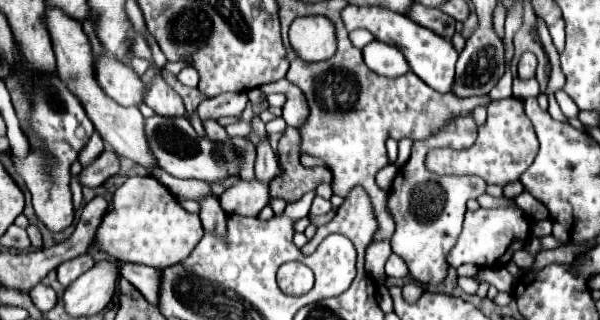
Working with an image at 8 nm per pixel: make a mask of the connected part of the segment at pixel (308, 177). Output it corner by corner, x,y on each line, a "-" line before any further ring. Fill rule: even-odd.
287,126
283,132
277,154
279,154
279,166
281,172
271,180
271,198
283,198
285,202
295,202
303,194
317,190
321,182
331,184
331,172
323,166
305,168
299,160
299,130
293,126

